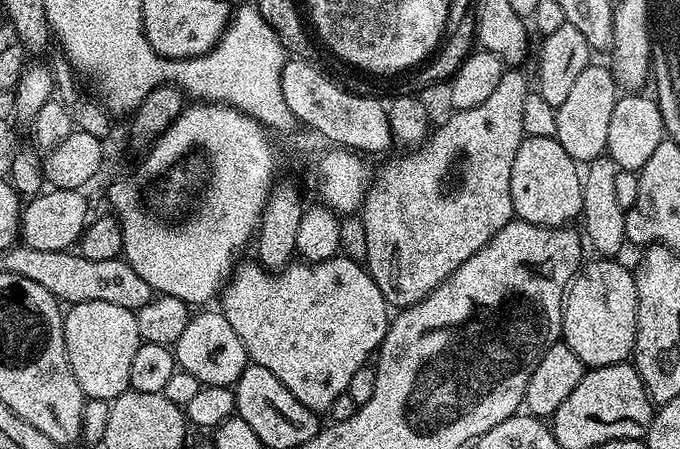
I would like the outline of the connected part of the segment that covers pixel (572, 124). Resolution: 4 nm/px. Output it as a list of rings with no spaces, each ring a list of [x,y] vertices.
[[[589,62],[586,70],[578,74],[566,102],[562,102],[556,109],[556,141],[570,154],[570,158],[577,162],[597,160],[605,155],[607,134],[609,133],[610,114],[613,113],[618,97],[616,81],[611,71],[597,62]]]

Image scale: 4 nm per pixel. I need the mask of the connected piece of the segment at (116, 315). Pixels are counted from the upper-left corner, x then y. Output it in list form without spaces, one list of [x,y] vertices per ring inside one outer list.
[[[84,301],[72,304],[64,316],[68,365],[89,401],[111,402],[129,391],[130,362],[134,362],[134,354],[141,343],[136,312],[111,302]]]

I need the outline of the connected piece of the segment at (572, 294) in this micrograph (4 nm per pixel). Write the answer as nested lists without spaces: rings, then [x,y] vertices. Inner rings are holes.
[[[596,258],[593,264],[588,264],[571,281],[562,304],[562,321],[564,320],[563,343],[585,366],[602,364],[618,364],[627,361],[633,355],[636,347],[636,277],[628,272],[612,258]]]

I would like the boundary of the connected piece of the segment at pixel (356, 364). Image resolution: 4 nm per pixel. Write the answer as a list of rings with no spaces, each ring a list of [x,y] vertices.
[[[337,254],[316,263],[296,263],[289,263],[278,274],[256,262],[244,264],[241,268],[239,265],[231,273],[219,297],[219,307],[230,326],[234,326],[234,334],[242,338],[249,361],[270,370],[270,374],[274,374],[274,378],[278,378],[282,386],[286,386],[290,394],[302,402],[302,406],[323,414],[339,396],[347,393],[350,378],[369,363],[368,355],[379,349],[388,332],[390,305],[382,290],[378,290],[367,267],[347,255]]]

